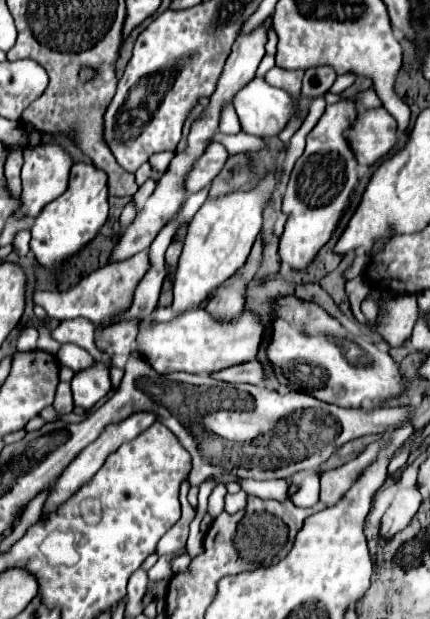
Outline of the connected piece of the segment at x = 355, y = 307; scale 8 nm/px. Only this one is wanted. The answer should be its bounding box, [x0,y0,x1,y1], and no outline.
[345,278,369,322]

